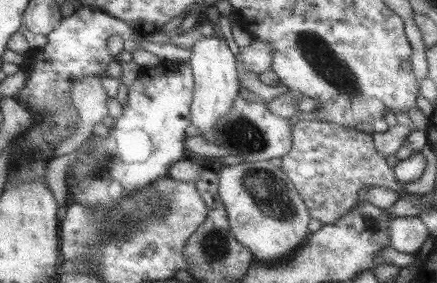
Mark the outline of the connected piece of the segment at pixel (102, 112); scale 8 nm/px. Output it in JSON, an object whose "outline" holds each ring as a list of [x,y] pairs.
{"outline":[[[80,77],[73,82],[71,104],[77,112],[78,120],[71,136],[58,144],[54,156],[75,151],[93,135],[93,125],[107,116],[107,94],[101,87],[100,77]]]}

